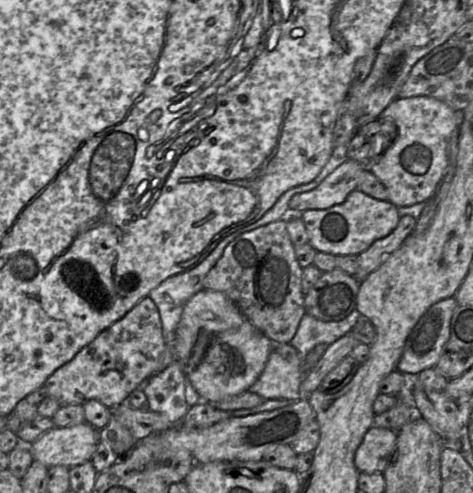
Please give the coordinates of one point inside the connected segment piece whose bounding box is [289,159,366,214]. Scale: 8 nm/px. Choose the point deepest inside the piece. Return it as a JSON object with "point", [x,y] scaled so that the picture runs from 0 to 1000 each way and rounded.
{"point":[706,383]}

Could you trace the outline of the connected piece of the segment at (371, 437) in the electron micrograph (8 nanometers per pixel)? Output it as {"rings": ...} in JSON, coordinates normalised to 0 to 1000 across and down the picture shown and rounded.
{"rings":[[[789,862],[755,909],[748,941],[759,957],[810,959],[839,909],[839,876]]]}

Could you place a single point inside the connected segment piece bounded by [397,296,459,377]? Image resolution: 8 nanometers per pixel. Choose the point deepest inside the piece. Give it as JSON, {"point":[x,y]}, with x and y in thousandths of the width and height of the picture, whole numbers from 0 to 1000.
{"point":[894,704]}

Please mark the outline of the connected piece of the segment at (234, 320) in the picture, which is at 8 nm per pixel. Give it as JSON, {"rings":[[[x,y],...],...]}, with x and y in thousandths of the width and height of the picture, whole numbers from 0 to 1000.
{"rings":[[[427,588],[404,602],[368,673],[370,732],[383,738],[425,813],[444,819],[524,793],[554,759],[579,708],[581,698],[463,590]]]}

